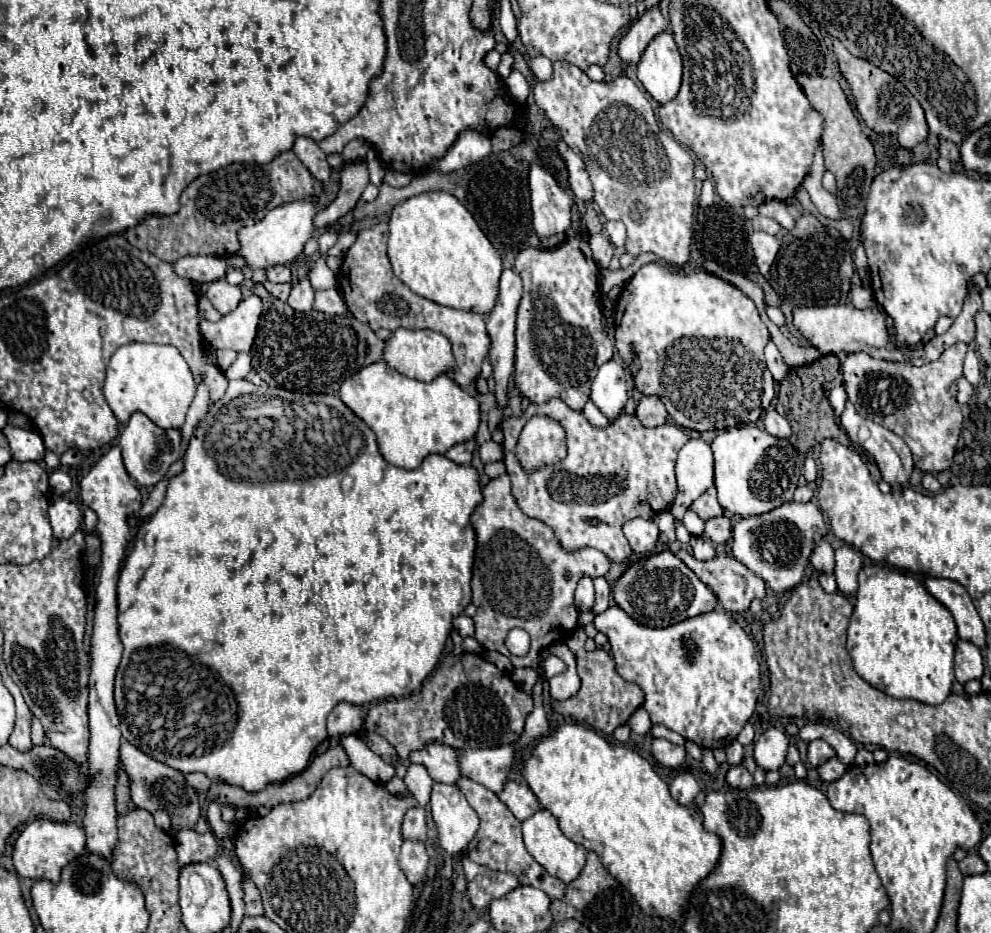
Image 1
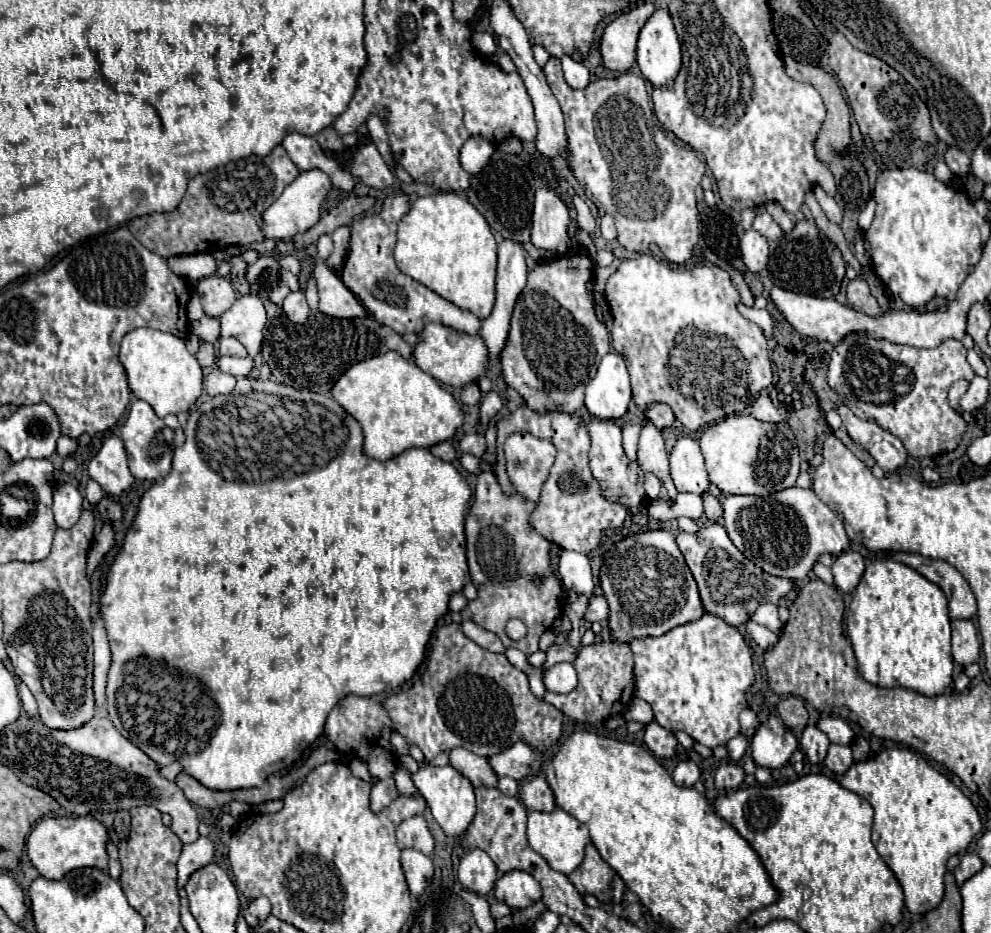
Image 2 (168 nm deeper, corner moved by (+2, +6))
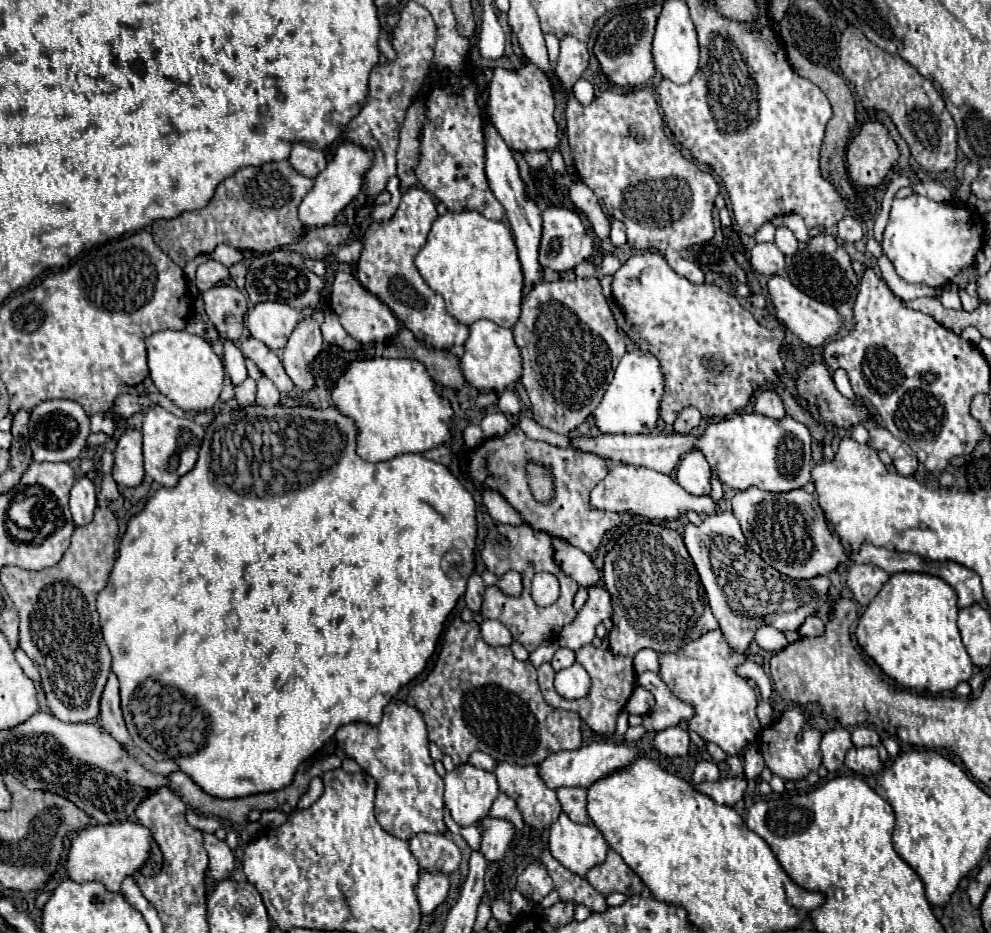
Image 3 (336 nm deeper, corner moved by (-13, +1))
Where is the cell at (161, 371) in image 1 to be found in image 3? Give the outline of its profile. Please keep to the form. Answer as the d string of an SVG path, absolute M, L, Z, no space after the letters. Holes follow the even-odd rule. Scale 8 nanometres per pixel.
M161 330L147 338L149 374L161 394L171 398L185 412L207 412L219 400L223 390L225 366L211 344L203 336L189 334L185 330Z

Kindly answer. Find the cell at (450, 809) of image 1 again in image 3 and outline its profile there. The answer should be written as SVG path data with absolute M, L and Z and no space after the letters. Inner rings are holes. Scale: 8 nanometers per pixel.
M461 764L445 776L445 808L459 826L477 824L497 796L497 778L473 764Z

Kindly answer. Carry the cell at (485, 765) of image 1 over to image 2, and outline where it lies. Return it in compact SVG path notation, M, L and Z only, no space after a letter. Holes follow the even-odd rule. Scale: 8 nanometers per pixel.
M524 741L514 743L512 747L490 755L488 763L492 767L492 771L496 773L496 777L512 777L512 779L524 779L532 767L536 765L536 769L542 765L542 755L534 749L530 749Z

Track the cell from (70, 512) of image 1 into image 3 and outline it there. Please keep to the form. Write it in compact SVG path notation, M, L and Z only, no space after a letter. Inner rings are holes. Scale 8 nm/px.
M87 476L79 478L71 488L69 506L77 526L85 526L93 520L93 510L97 506L97 500L95 500L95 486Z

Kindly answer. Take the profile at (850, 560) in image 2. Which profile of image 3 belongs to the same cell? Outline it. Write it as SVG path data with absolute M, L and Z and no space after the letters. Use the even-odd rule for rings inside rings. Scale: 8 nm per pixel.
M851 564L847 568L847 586L851 588L855 602L867 606L881 586L889 580L889 574L873 564Z

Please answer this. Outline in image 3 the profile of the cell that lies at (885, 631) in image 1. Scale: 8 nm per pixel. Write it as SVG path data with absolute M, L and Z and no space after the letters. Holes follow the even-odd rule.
M899 572L893 574L887 584L883 584L877 598L861 614L855 638L859 646L875 660L875 664L903 688L911 688L919 694L953 690L959 682L967 682L973 676L973 662L961 642L957 628L957 610L957 594L941 578L915 572Z

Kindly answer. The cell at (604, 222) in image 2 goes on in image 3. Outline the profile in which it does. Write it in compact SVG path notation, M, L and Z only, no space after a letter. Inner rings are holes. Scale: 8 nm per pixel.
M613 220L613 224L611 224L611 242L615 244L615 246L623 246L625 242L627 242L627 238L625 238L625 228L623 228L623 222L619 222L619 220Z

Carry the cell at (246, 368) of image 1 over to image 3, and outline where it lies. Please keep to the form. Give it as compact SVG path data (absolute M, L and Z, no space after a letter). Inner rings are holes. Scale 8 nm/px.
M225 346L223 362L225 362L225 370L227 370L233 386L241 384L247 378L245 360L243 360L243 354L241 354L241 350L237 346Z

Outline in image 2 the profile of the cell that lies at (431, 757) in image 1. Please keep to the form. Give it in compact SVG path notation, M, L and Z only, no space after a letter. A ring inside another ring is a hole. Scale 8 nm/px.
M454 747L450 749L450 765L462 773L474 787L496 787L498 779L492 775L492 769L488 767L488 761L480 755L474 755L472 751L464 747Z

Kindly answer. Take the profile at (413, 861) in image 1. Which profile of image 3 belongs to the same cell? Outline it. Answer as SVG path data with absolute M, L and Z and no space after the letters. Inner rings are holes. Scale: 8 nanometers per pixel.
M421 872L419 886L417 886L417 898L419 898L423 914L431 914L447 898L447 892L449 892L447 876Z

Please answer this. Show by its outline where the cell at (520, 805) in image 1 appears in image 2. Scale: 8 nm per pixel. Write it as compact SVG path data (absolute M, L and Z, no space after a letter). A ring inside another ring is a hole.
M542 775L526 779L520 789L520 797L522 797L522 805L528 811L554 811L556 809L554 795Z

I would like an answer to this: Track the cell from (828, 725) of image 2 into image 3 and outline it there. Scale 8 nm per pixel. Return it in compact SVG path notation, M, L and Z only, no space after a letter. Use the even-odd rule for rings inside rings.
M865 726L855 728L853 734L851 734L851 740L853 740L853 744L857 748L863 748L863 746L879 746L881 744L879 734L875 730L871 730L871 728L865 728Z

